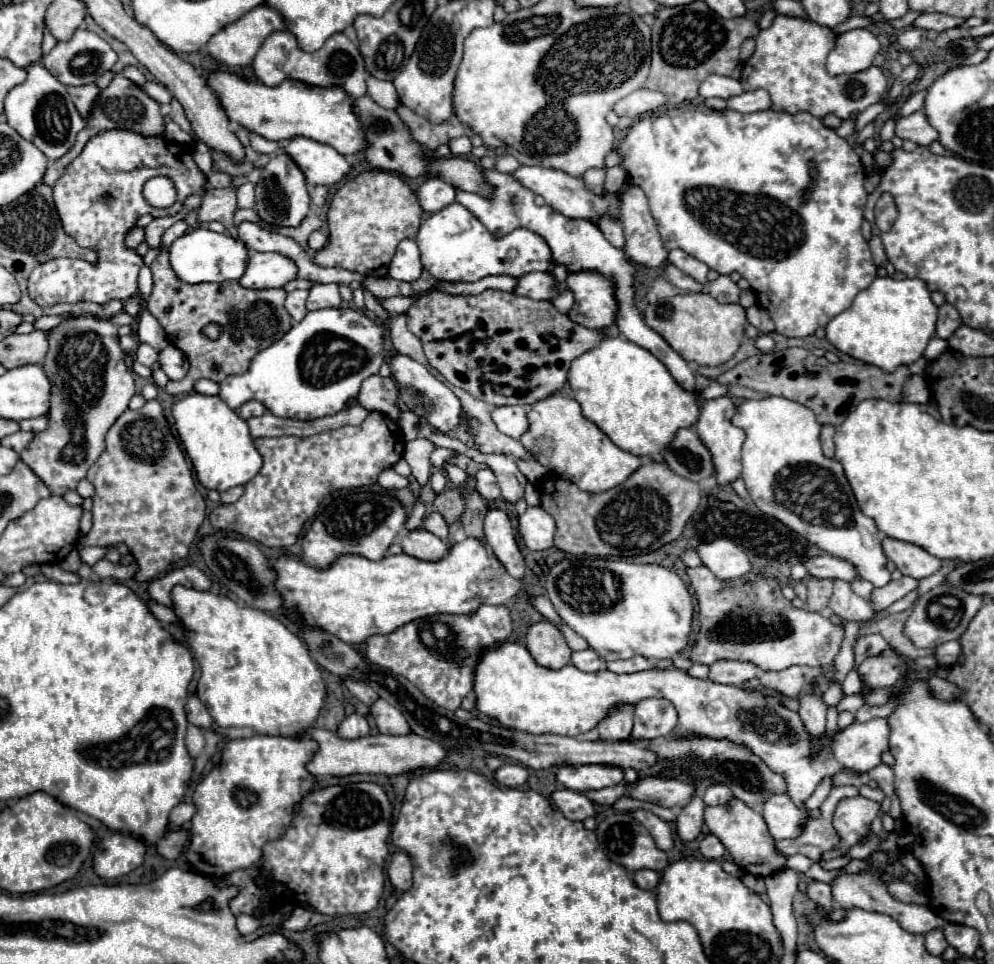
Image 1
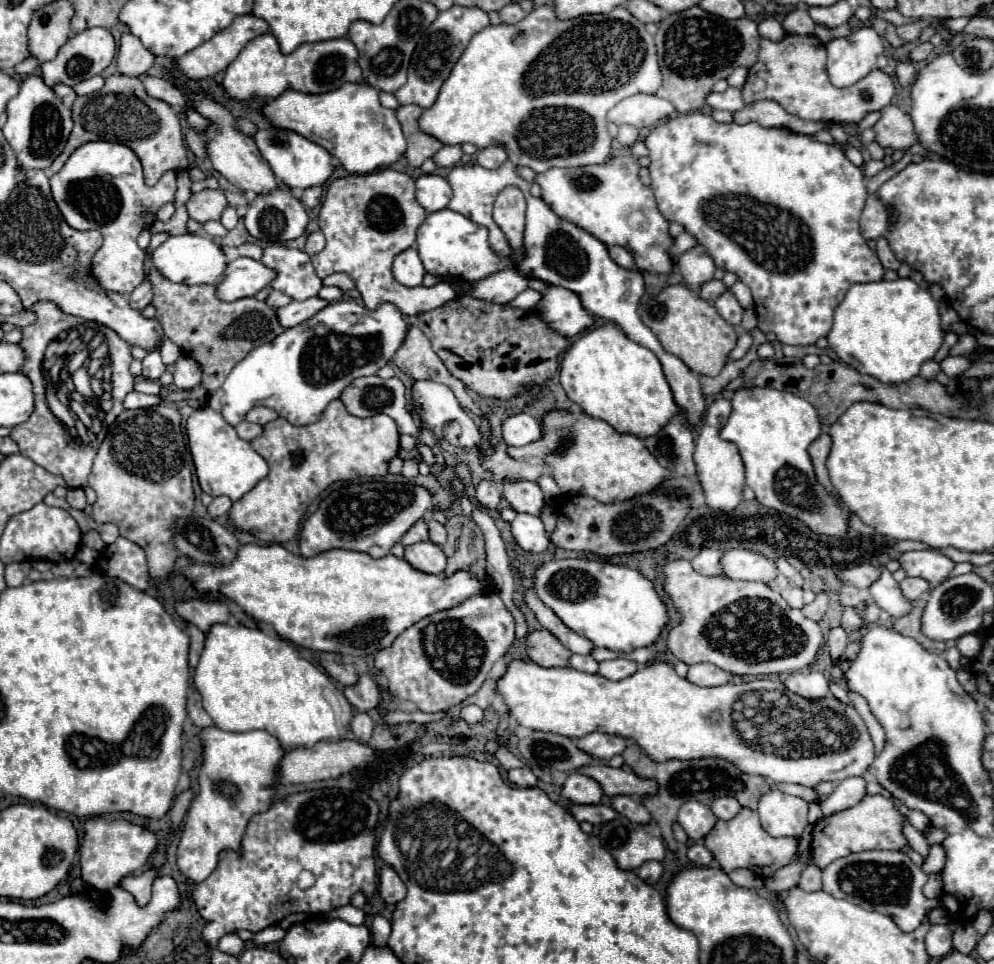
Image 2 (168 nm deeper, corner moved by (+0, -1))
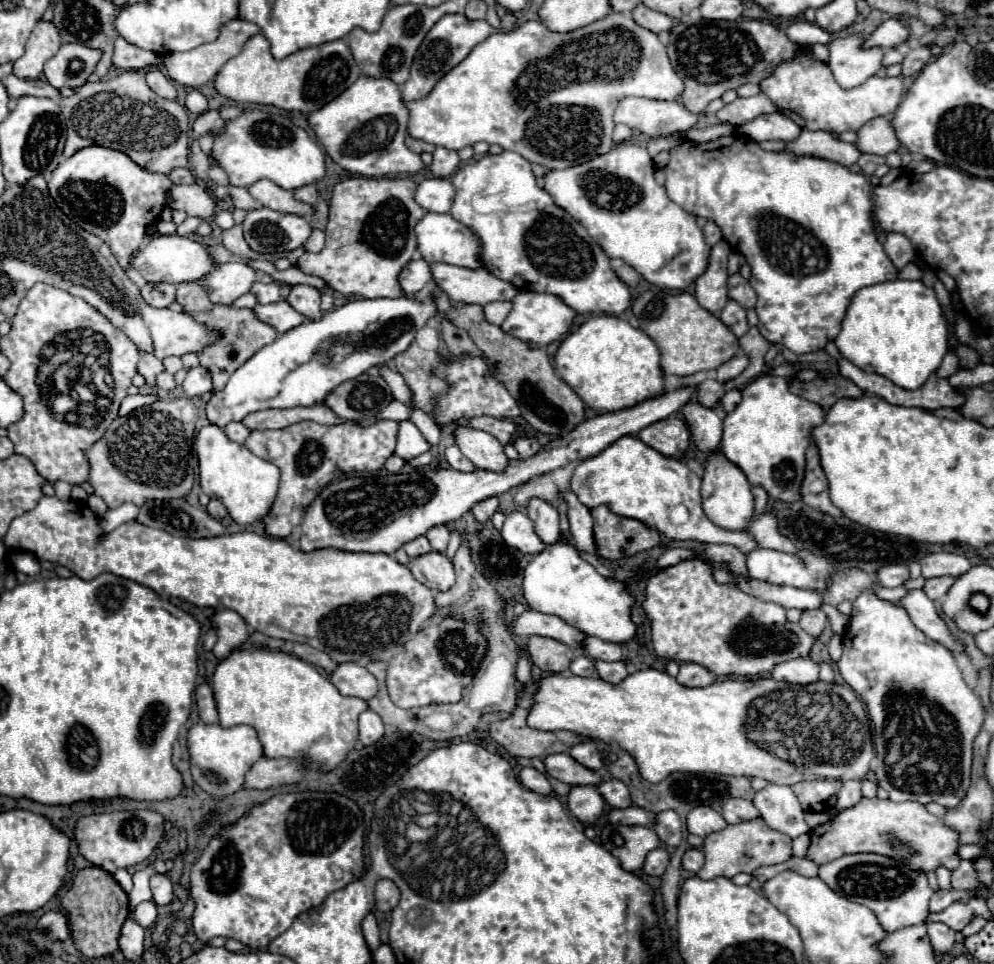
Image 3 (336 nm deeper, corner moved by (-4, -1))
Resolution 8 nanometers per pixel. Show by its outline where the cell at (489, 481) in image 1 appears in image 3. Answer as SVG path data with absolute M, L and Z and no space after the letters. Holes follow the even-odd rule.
M487 498L487 500L479 502L479 504L475 504L475 506L473 506L473 516L475 516L475 520L481 522L481 524L487 522L487 520L491 520L491 516L497 512L497 506L499 506L497 498Z

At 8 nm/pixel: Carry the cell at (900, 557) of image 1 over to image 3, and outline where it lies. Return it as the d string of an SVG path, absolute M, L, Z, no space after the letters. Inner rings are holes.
M939 552L929 554L921 560L923 578L937 578L937 576L961 576L973 568L973 564L959 554Z

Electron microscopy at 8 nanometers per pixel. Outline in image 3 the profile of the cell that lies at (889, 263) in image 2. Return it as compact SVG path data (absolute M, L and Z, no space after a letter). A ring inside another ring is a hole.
M891 232L887 234L887 242L885 242L885 252L891 258L891 262L901 270L905 264L909 264L911 260L915 260L915 248L909 242L909 238L905 238L903 234Z

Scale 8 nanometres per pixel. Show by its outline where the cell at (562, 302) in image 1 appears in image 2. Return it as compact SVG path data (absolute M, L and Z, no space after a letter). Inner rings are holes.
M529 288L529 290L521 292L521 294L519 294L515 300L511 300L509 304L511 304L511 306L517 306L517 308L523 308L523 310L533 310L533 308L539 306L541 300L543 300L543 294Z

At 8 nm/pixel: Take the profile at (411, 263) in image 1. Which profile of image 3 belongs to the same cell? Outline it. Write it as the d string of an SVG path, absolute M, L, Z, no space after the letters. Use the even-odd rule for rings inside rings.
M423 258L411 260L411 262L401 270L401 274L399 274L401 290L403 290L407 296L413 296L413 294L421 292L429 282L431 282L431 278L429 278L429 264L427 264Z

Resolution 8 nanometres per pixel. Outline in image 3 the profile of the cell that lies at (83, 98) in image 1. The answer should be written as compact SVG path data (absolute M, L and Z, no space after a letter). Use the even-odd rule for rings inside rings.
M9 74L3 80L7 94L11 98L21 98L21 96L45 96L45 98L57 98L59 92L57 88L49 86L49 82L41 82L41 80L21 80L15 74Z

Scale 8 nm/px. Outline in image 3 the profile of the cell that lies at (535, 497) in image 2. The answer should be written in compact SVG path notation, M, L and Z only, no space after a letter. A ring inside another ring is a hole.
M533 498L527 506L529 518L535 524L535 532L541 538L543 544L555 544L559 540L559 512L555 506L549 506L547 502L541 502L539 498Z

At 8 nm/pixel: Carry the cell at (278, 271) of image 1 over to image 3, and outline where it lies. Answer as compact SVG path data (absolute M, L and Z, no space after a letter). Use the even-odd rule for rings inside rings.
M243 262L217 264L213 270L199 282L213 304L231 304L235 298L251 290L257 274L251 266Z

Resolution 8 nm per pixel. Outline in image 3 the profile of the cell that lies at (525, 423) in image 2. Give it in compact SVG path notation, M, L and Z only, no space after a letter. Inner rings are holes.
M529 436L529 438L517 438L517 442L513 442L513 446L517 448L521 460L527 460L527 458L535 456L535 454L541 450L541 446L539 446L539 442L537 442L535 436Z

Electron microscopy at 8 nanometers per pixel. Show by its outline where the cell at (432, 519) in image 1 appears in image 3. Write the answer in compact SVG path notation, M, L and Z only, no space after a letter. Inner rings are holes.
M433 526L427 534L425 534L425 538L429 540L429 544L431 544L431 548L435 550L435 552L445 552L447 550L447 542L449 542L449 530L447 530L447 526Z

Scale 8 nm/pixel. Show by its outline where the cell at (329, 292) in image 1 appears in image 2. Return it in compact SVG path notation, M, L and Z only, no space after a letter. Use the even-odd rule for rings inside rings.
M313 296L313 298L307 298L307 300L293 300L289 302L289 306L283 306L277 310L277 316L279 316L279 322L283 328L291 328L291 326L297 326L305 320L309 320L311 316L315 316L321 308L325 308L329 302L319 298L319 296Z

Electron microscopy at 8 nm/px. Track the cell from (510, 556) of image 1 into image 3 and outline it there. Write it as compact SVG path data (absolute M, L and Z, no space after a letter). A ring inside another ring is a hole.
M589 636L585 640L585 654L591 656L593 660L607 660L607 662L627 660L625 650L623 650L621 644L605 642L605 640L599 640L599 638L593 638L593 636Z

